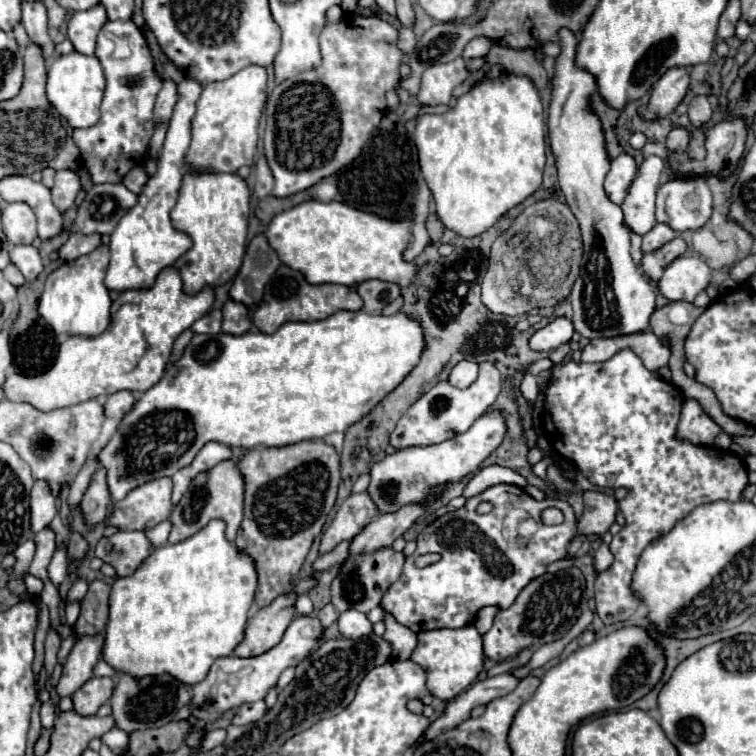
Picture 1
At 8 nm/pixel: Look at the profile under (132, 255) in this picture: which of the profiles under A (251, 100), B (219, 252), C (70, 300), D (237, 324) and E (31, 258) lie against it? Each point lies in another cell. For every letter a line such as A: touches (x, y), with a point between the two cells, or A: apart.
A: touches (190, 127)
B: touches (174, 225)
C: touches (106, 271)
D: apart
E: apart

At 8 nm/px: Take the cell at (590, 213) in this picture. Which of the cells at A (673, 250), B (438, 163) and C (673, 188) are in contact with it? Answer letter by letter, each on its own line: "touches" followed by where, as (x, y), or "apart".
A: touches (643, 274)
B: touches (546, 126)
C: apart

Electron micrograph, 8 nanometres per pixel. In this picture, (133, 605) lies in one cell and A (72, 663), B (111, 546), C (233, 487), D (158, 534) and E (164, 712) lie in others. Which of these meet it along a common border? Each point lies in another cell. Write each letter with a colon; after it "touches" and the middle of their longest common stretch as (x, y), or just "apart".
A: touches (103, 645)
B: touches (135, 568)
C: touches (203, 527)
D: touches (160, 545)
E: touches (156, 675)

